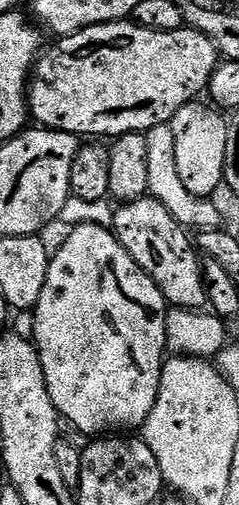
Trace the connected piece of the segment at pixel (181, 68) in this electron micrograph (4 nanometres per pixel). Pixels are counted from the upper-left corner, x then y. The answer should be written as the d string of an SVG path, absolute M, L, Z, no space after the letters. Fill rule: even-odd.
M115 20L111 24L94 24L72 36L56 39L54 43L55 45L51 49L48 47L40 55L39 59L35 61L27 93L29 116L36 125L52 128L54 132L68 132L80 138L114 138L116 136L124 136L125 134L133 134L134 132L146 134L146 132L153 130L157 126L170 124L171 119L177 114L177 110L181 110L181 106L198 101L206 93L207 84L215 73L215 69L221 63L219 47L212 42L211 37L190 26L162 32L161 30L141 28L138 24L128 22L127 20Z

